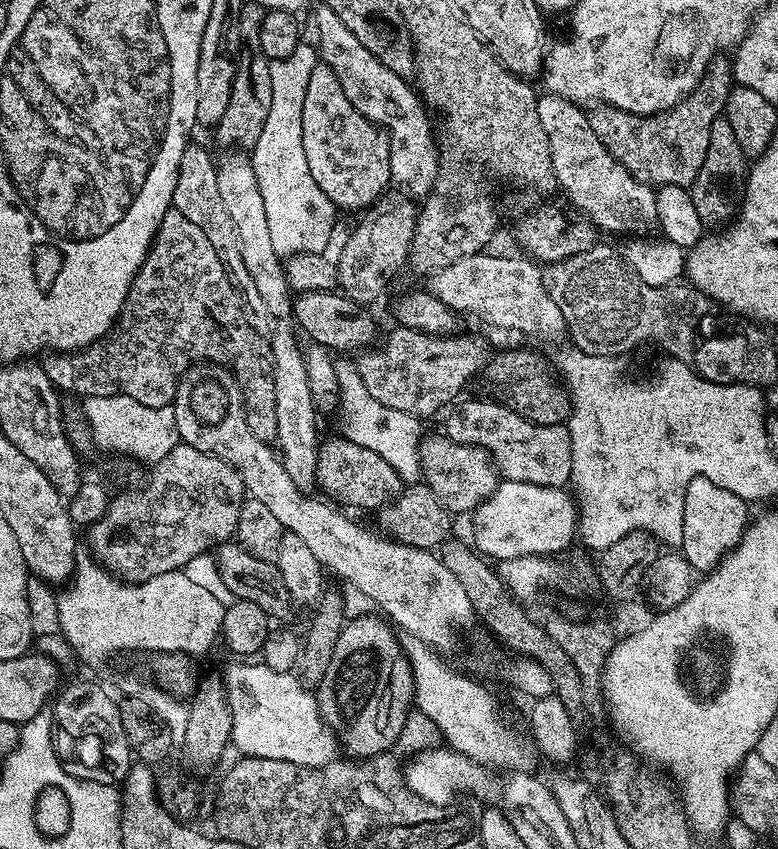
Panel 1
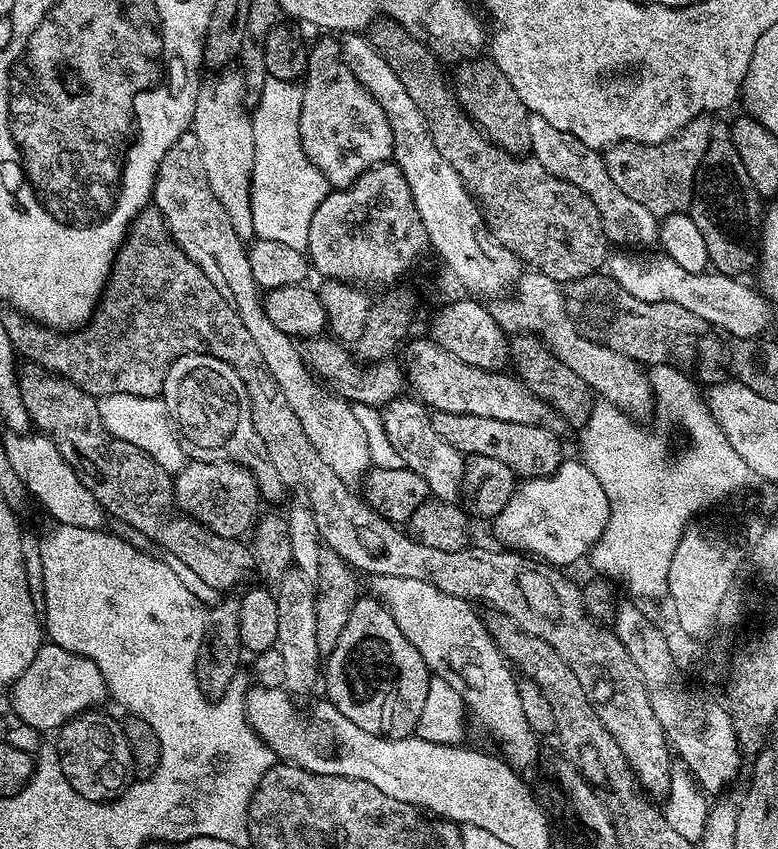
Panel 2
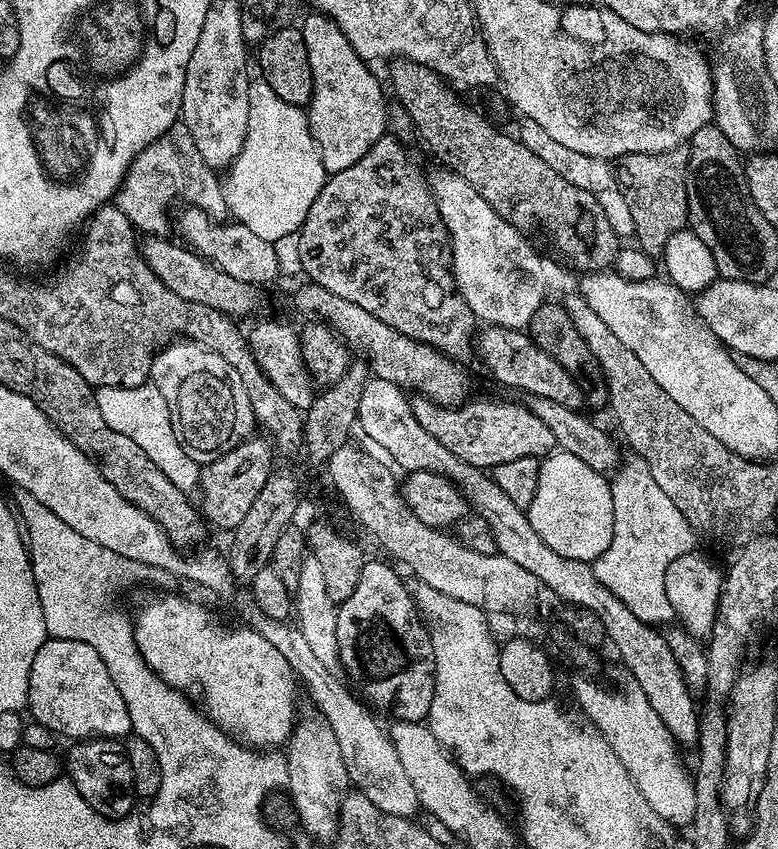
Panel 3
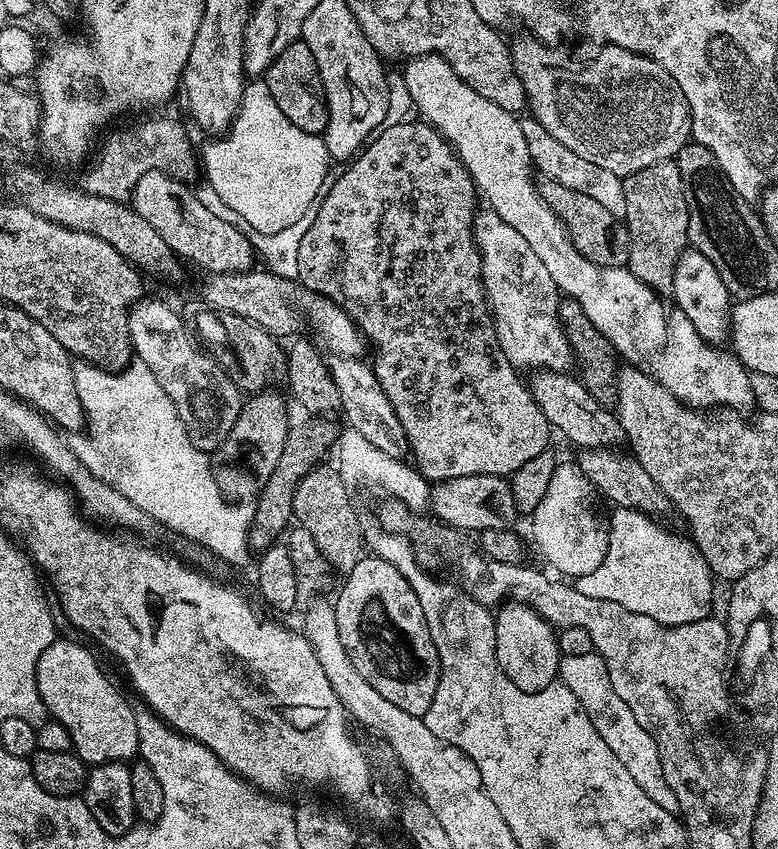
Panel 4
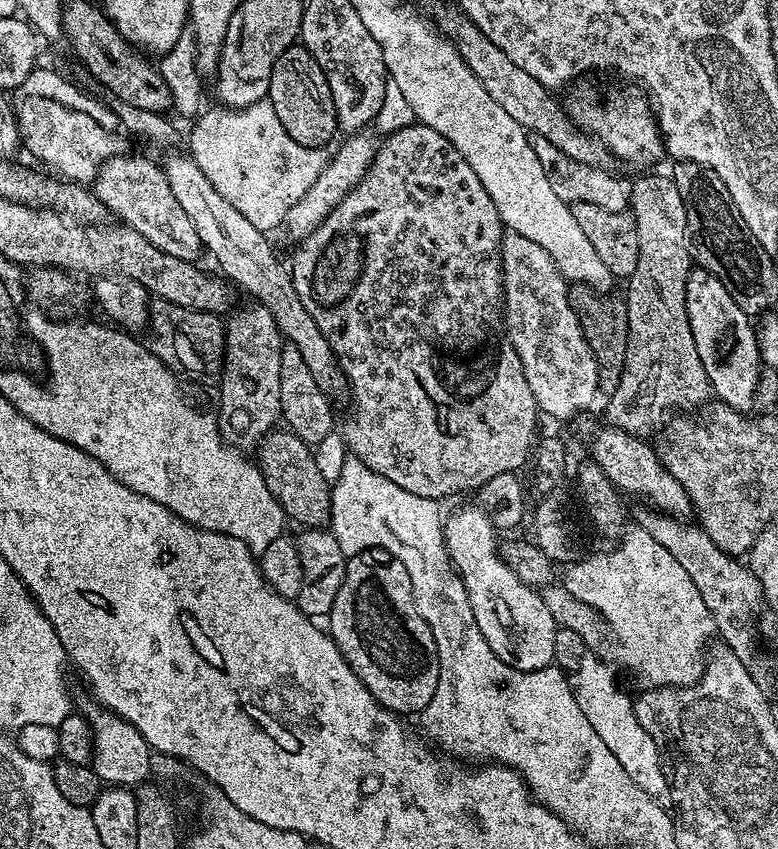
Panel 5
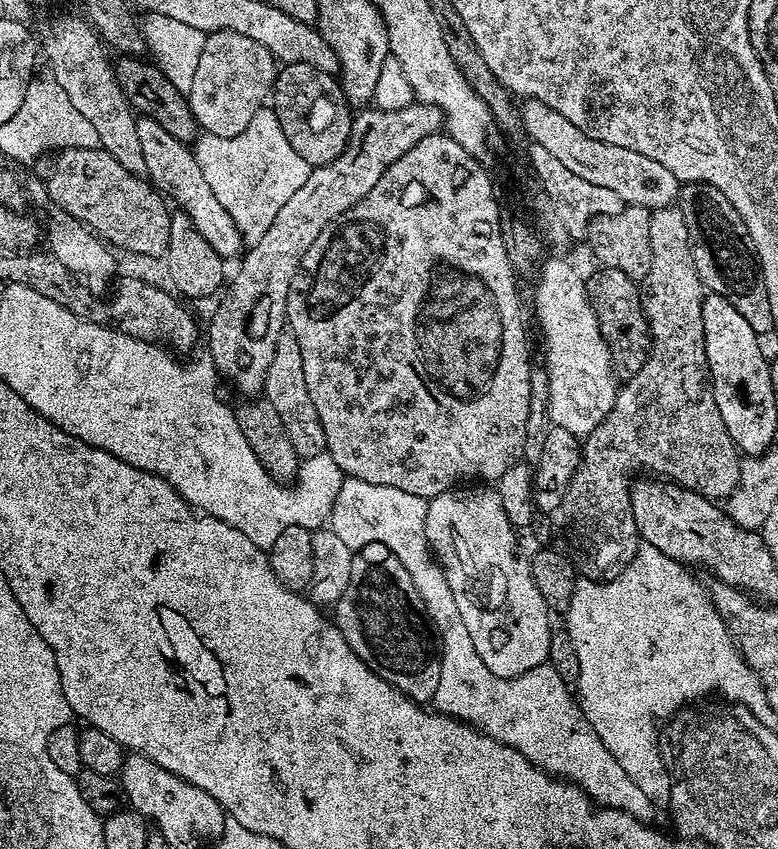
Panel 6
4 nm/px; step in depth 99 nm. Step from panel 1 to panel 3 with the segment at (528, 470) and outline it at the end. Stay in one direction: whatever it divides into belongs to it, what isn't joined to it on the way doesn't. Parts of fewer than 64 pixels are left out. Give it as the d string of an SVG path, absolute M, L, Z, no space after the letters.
M425 396L412 400L412 413L426 434L434 434L450 454L470 466L485 470L497 468L502 462L515 462L517 458L540 460L556 448L554 434L546 422L538 418L523 403L503 404L500 400L476 400L465 402L458 408L444 408Z

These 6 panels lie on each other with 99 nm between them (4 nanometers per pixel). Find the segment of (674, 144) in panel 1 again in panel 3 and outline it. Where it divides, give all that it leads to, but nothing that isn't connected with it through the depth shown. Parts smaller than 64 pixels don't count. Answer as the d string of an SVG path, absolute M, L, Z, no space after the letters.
M681 146L654 154L626 154L614 168L616 181L634 214L634 240L645 254L656 258L663 253L670 234L688 223L688 150Z

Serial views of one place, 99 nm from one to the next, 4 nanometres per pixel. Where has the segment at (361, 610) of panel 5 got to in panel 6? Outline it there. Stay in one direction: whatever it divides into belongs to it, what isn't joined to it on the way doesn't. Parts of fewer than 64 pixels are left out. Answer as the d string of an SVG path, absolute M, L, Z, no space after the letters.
M368 544L353 555L350 566L350 582L342 593L342 598L334 605L334 623L342 638L366 662L366 666L378 678L394 686L406 698L416 704L427 705L438 690L440 677L440 650L433 629L426 623L426 617L417 601L416 591L406 566L386 546Z

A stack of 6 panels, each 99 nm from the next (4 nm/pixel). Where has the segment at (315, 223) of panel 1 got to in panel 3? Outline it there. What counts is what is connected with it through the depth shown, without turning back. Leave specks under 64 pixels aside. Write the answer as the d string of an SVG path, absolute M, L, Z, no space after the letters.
M264 80L249 83L250 118L246 142L222 180L231 219L247 226L269 242L295 237L322 190L326 173L318 146L308 129L308 113L290 102L282 102Z

